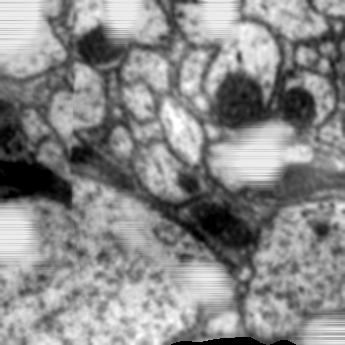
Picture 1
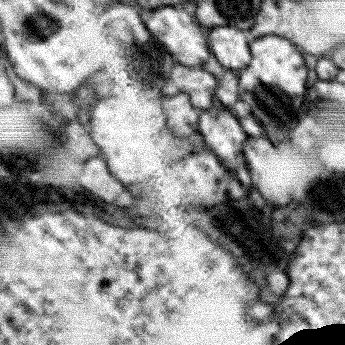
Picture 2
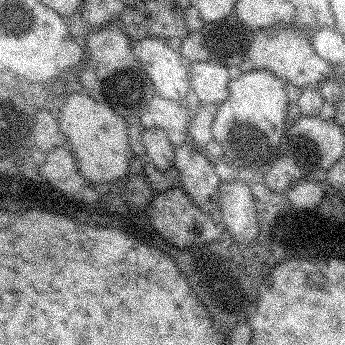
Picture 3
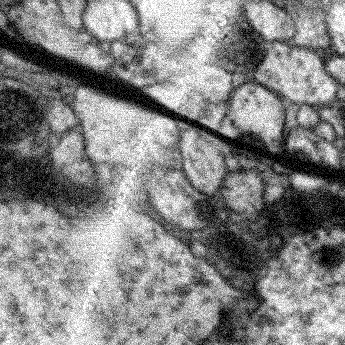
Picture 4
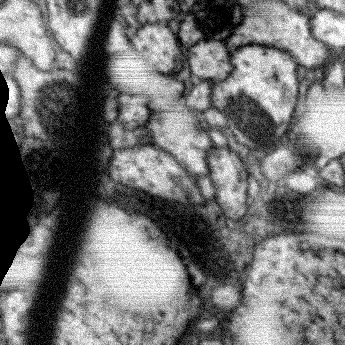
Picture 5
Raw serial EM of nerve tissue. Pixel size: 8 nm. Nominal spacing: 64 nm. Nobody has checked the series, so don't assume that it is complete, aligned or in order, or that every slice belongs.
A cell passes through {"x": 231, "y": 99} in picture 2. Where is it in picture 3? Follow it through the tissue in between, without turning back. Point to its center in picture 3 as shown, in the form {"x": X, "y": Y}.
{"x": 202, "y": 128}

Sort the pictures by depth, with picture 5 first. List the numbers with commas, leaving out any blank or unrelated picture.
5, 2, 3, 1, 4

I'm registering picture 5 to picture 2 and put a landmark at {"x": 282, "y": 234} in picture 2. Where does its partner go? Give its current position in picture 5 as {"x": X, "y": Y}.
{"x": 235, "y": 246}

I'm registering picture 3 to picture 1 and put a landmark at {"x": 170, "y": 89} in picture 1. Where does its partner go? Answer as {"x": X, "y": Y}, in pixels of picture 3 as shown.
{"x": 186, "y": 139}

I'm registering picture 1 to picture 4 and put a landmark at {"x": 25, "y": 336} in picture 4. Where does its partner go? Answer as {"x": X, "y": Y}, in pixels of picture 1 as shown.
{"x": 13, "y": 331}

